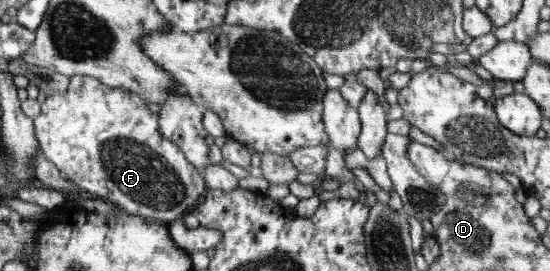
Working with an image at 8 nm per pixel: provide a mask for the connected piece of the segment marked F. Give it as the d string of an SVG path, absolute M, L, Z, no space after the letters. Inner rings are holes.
M72 76L69 81L67 92L64 95L47 96L44 103L41 104L41 113L34 119L35 134L40 145L40 149L44 152L44 157L48 159L68 180L74 182L80 190L88 191L92 197L102 198L111 202L115 207L122 208L125 212L133 216L142 216L152 218L154 220L162 220L170 225L174 220L182 218L184 211L192 205L198 203L198 197L204 195L208 190L203 173L200 169L191 165L184 157L184 152L180 146L171 139L165 138L159 132L159 115L152 112L146 103L141 100L136 93L128 92L120 88L111 88L104 85L92 76Z

